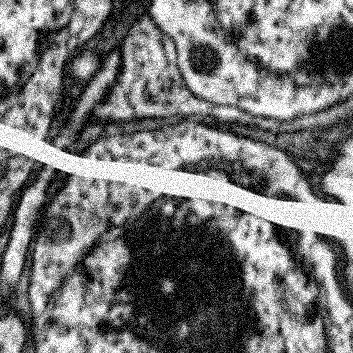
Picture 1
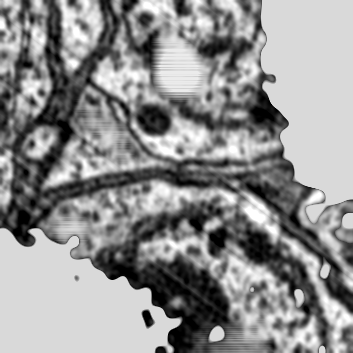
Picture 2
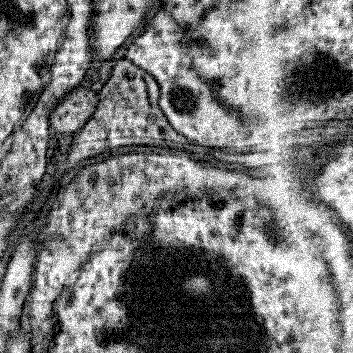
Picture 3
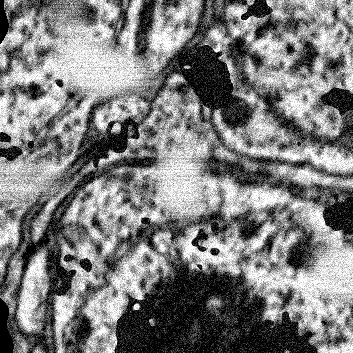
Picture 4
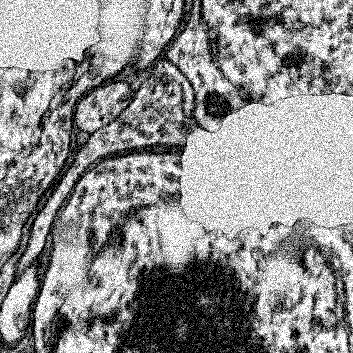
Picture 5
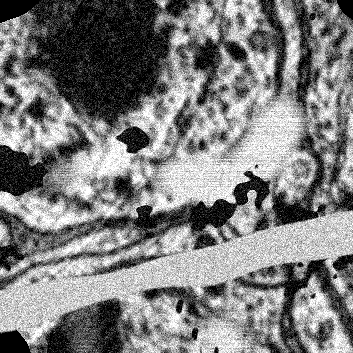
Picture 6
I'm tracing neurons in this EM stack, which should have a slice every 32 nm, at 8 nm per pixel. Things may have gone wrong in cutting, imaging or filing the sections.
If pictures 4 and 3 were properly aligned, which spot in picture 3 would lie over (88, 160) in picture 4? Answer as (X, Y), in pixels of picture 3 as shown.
(54, 167)

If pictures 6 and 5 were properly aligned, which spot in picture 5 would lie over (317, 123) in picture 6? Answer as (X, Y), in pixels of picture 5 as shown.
(56, 146)

